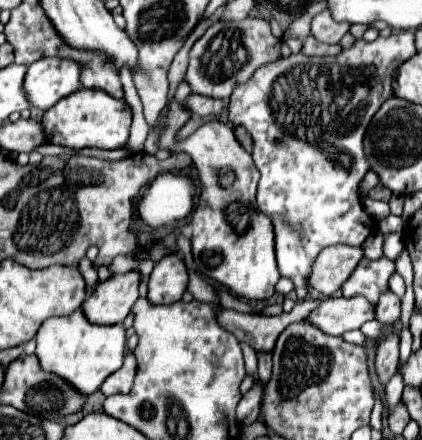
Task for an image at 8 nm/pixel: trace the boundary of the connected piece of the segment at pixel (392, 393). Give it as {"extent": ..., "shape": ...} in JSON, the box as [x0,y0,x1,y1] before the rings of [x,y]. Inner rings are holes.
{"extent":[385,370,405,410],"shape":[[[401,370],[395,372],[395,376],[387,382],[387,388],[385,388],[385,398],[387,398],[387,410],[393,410],[393,406],[399,402],[401,398],[401,392],[405,388],[405,382],[403,382],[403,376],[401,376]]]}

